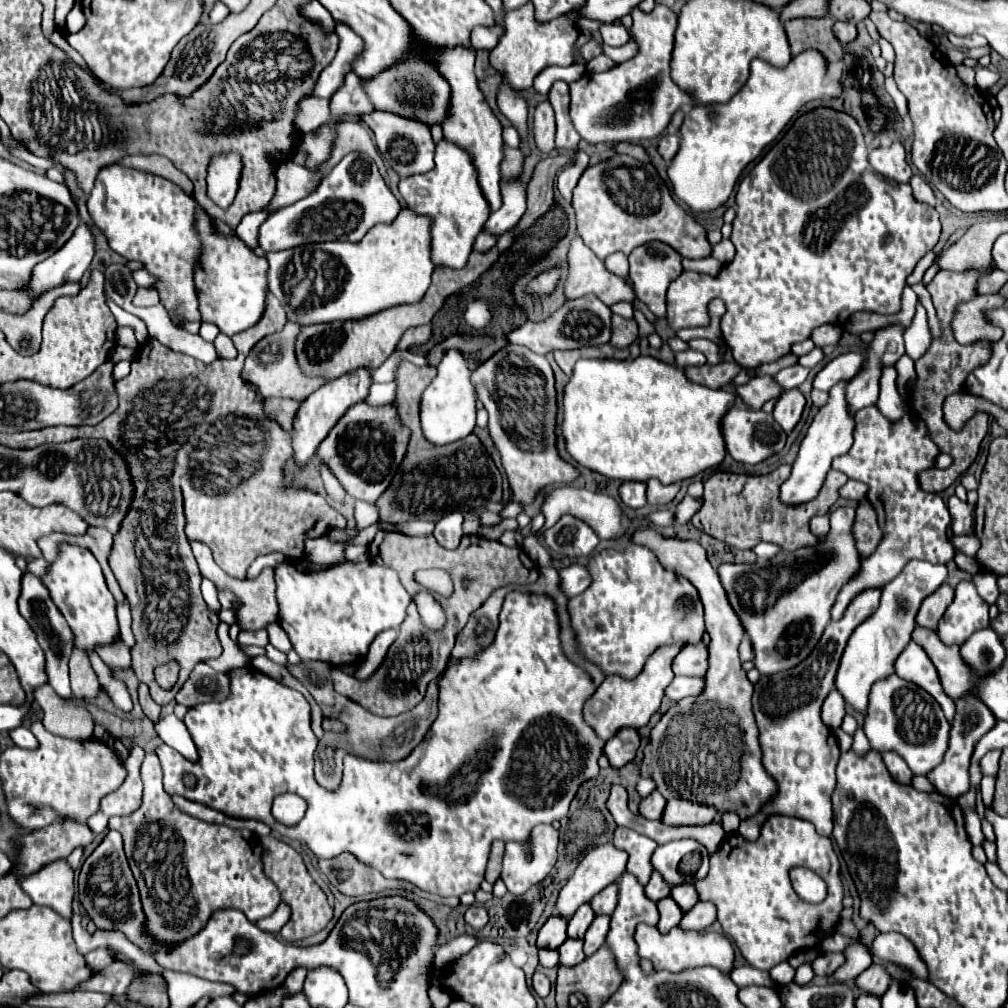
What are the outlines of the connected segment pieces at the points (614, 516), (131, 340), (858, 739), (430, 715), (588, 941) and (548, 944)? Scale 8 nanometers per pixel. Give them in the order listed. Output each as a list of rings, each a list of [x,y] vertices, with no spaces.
[[[553,487],[553,489],[545,489],[543,491],[543,503],[541,503],[541,513],[545,515],[545,529],[553,527],[561,515],[573,515],[579,517],[581,521],[585,521],[587,525],[591,525],[591,529],[595,529],[595,533],[601,539],[617,539],[619,535],[623,535],[621,529],[621,511],[615,503],[615,499],[607,497],[607,495],[599,495],[599,493],[591,493],[587,489],[575,489],[575,487]]]
[[[119,327],[117,329],[117,343],[123,345],[123,347],[137,347],[139,345],[135,335],[133,335],[133,329],[129,329],[129,327]]]
[[[857,729],[857,731],[855,731],[855,735],[853,735],[853,745],[851,745],[849,751],[853,751],[855,755],[861,755],[861,757],[871,751],[871,745],[869,745],[863,729]]]
[[[301,661],[297,665],[287,665],[287,669],[299,677],[299,681],[307,687],[307,691],[313,695],[317,705],[323,711],[325,719],[337,719],[345,731],[343,733],[333,733],[333,731],[323,731],[323,737],[319,739],[317,751],[315,751],[315,779],[319,785],[325,789],[333,789],[337,783],[341,783],[343,771],[343,757],[353,753],[357,757],[369,759],[369,761],[401,761],[407,757],[425,737],[429,731],[431,723],[437,717],[437,697],[425,697],[415,709],[409,713],[401,713],[397,717],[377,717],[365,711],[361,705],[355,701],[339,695],[333,687],[331,681],[331,671],[335,669],[333,665],[321,663],[321,661]]]
[[[595,917],[591,927],[585,933],[585,957],[591,957],[599,947],[605,945],[605,935],[609,931],[609,917]]]
[[[549,917],[547,923],[539,931],[537,947],[539,949],[557,949],[567,939],[565,929],[567,929],[567,921],[565,919],[561,919],[561,917]]]

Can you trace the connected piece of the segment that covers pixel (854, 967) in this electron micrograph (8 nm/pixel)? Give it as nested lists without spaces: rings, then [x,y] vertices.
[[[863,943],[845,949],[845,957],[847,957],[845,965],[839,967],[829,979],[835,979],[835,981],[839,981],[839,983],[847,983],[847,981],[855,979],[859,973],[863,973],[863,971],[873,963],[873,959],[871,959],[871,955],[867,953],[867,949],[865,949]]]

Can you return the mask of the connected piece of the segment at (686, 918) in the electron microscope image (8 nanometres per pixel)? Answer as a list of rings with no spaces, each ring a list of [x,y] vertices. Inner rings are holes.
[[[697,903],[691,911],[687,911],[679,923],[681,929],[687,931],[703,931],[715,921],[715,905],[713,903]]]

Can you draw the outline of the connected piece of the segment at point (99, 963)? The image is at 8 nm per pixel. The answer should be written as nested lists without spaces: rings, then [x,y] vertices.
[[[105,948],[96,949],[85,955],[85,961],[93,974],[110,965],[114,959]]]

